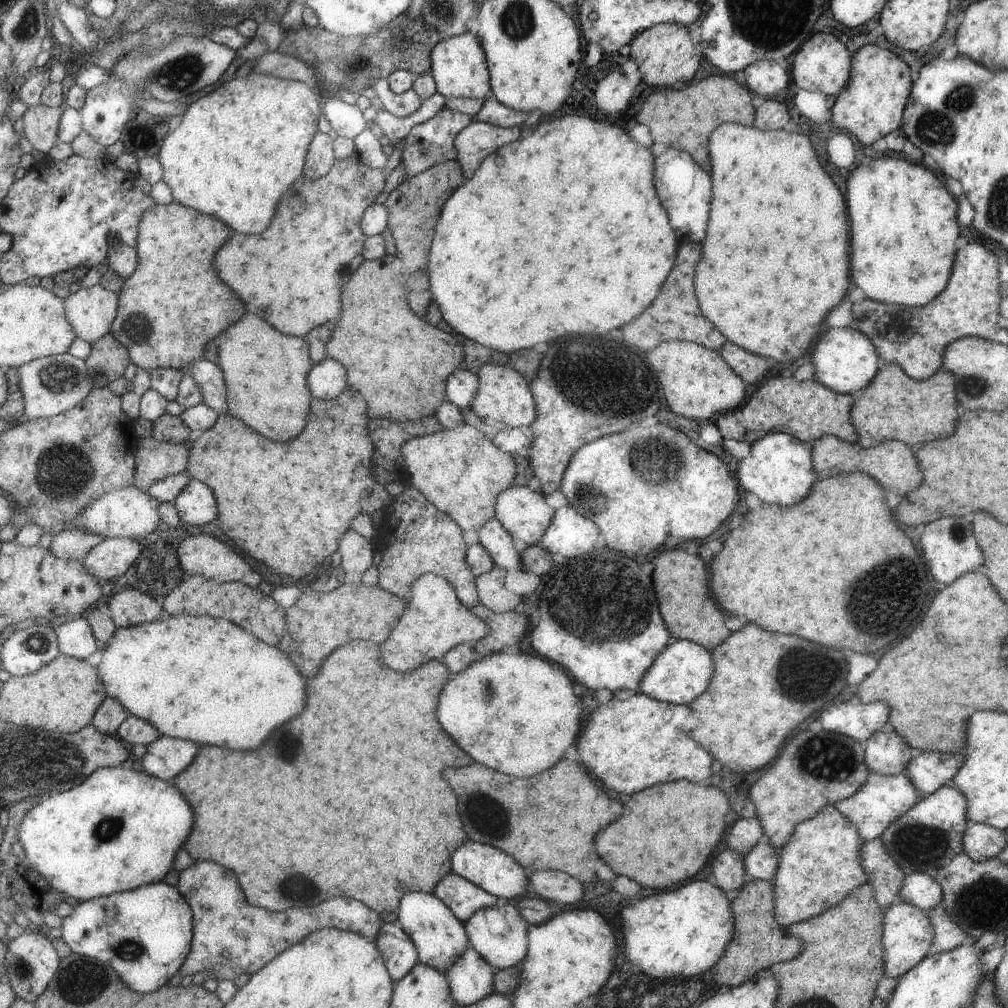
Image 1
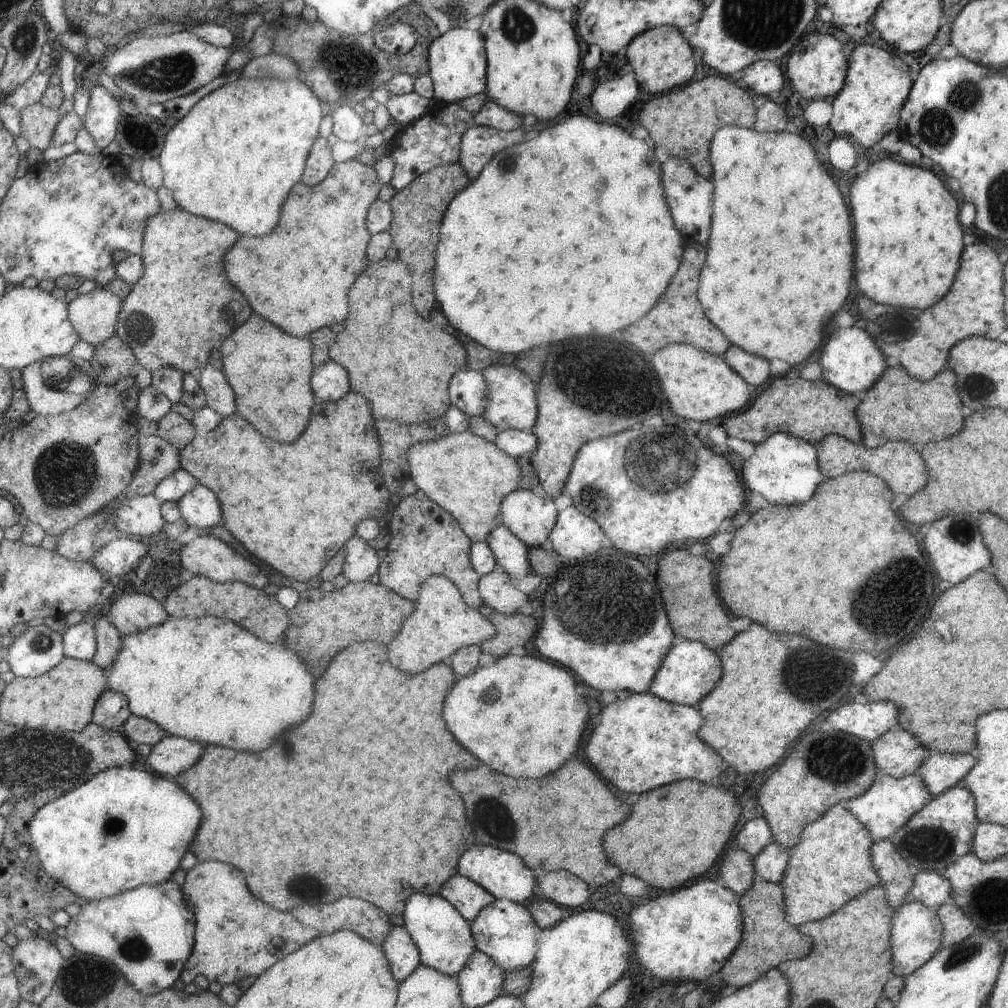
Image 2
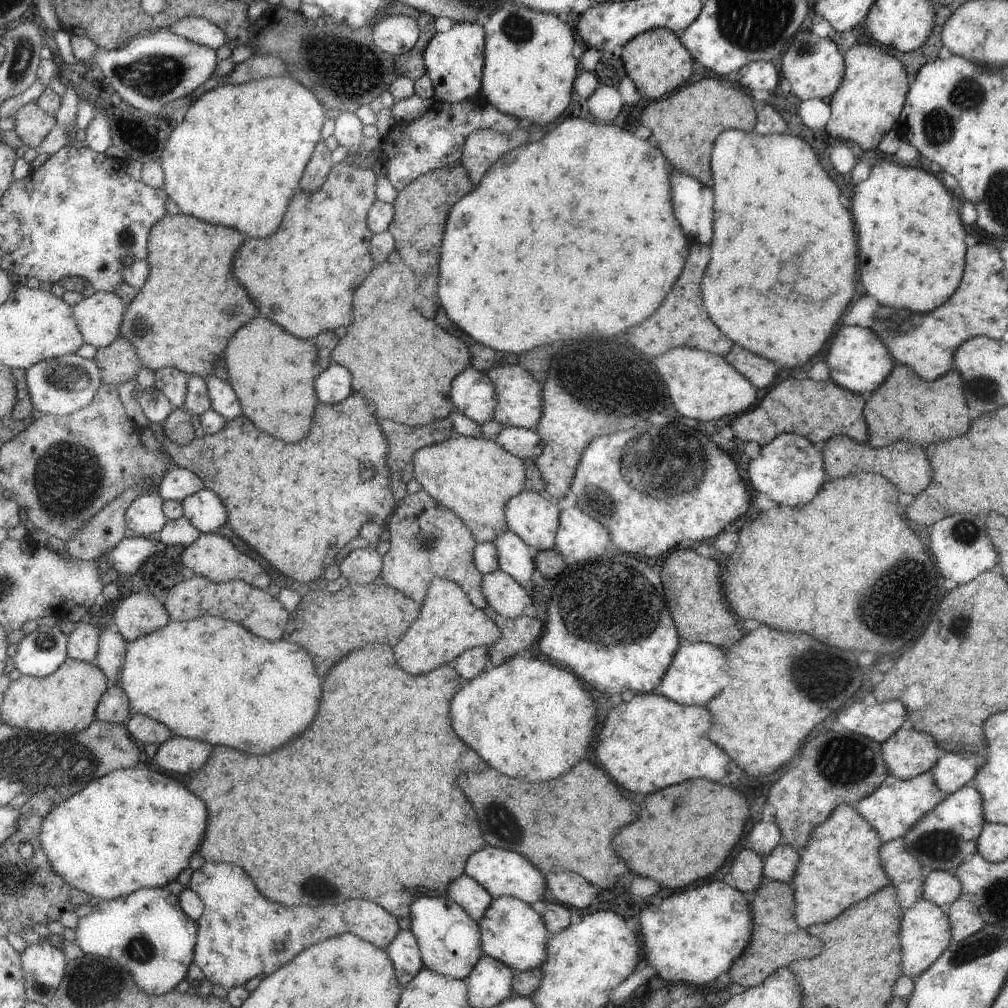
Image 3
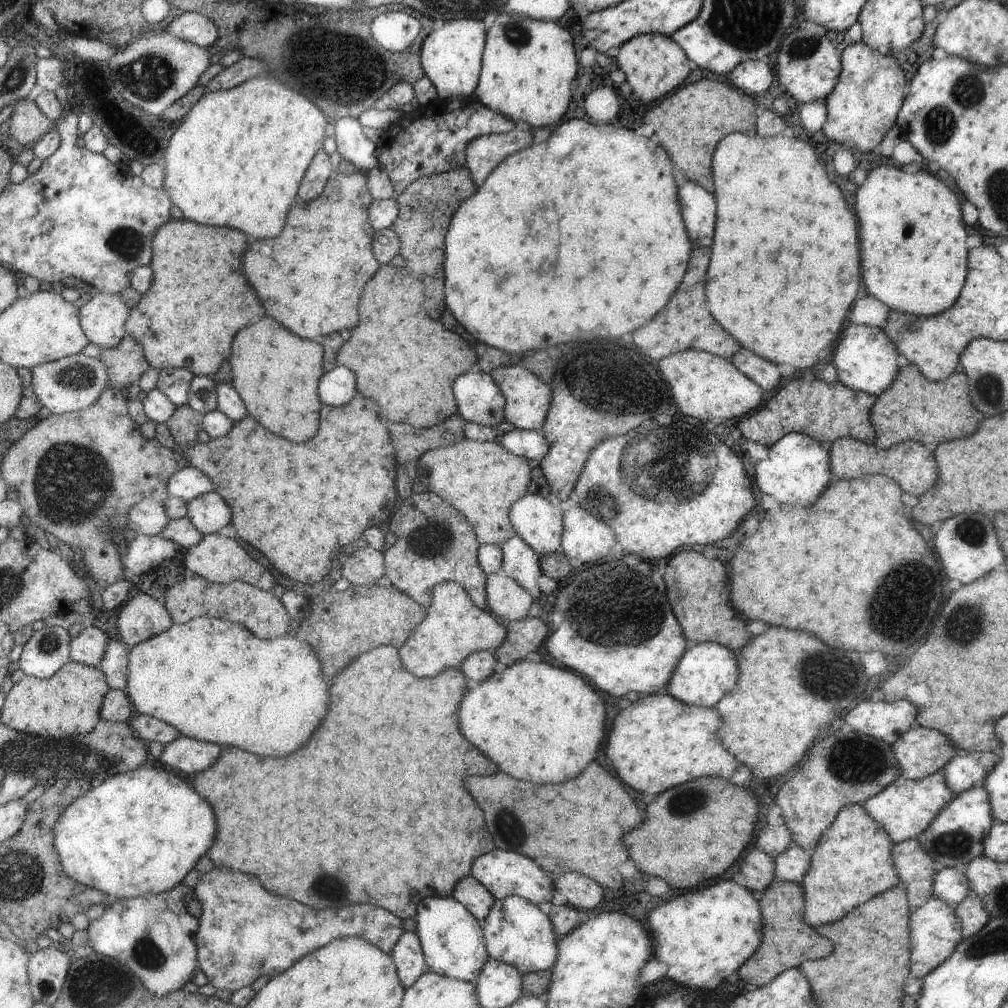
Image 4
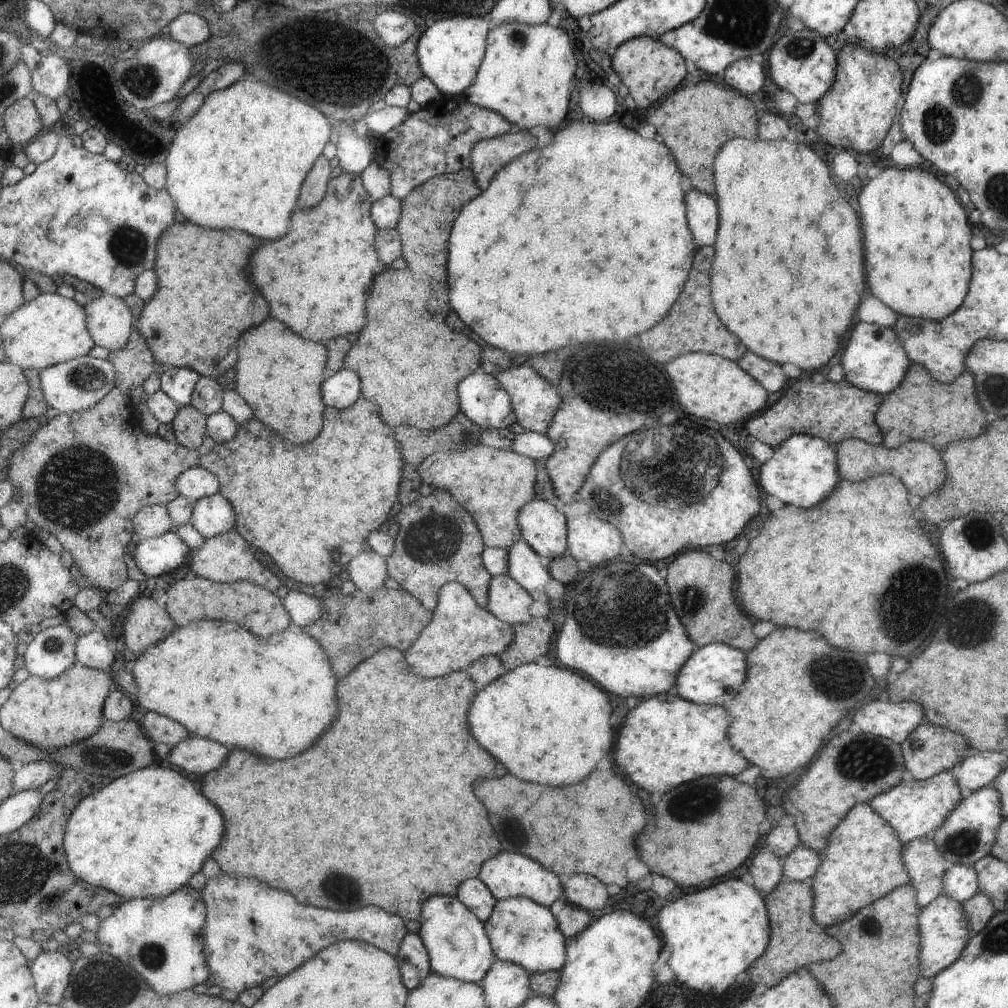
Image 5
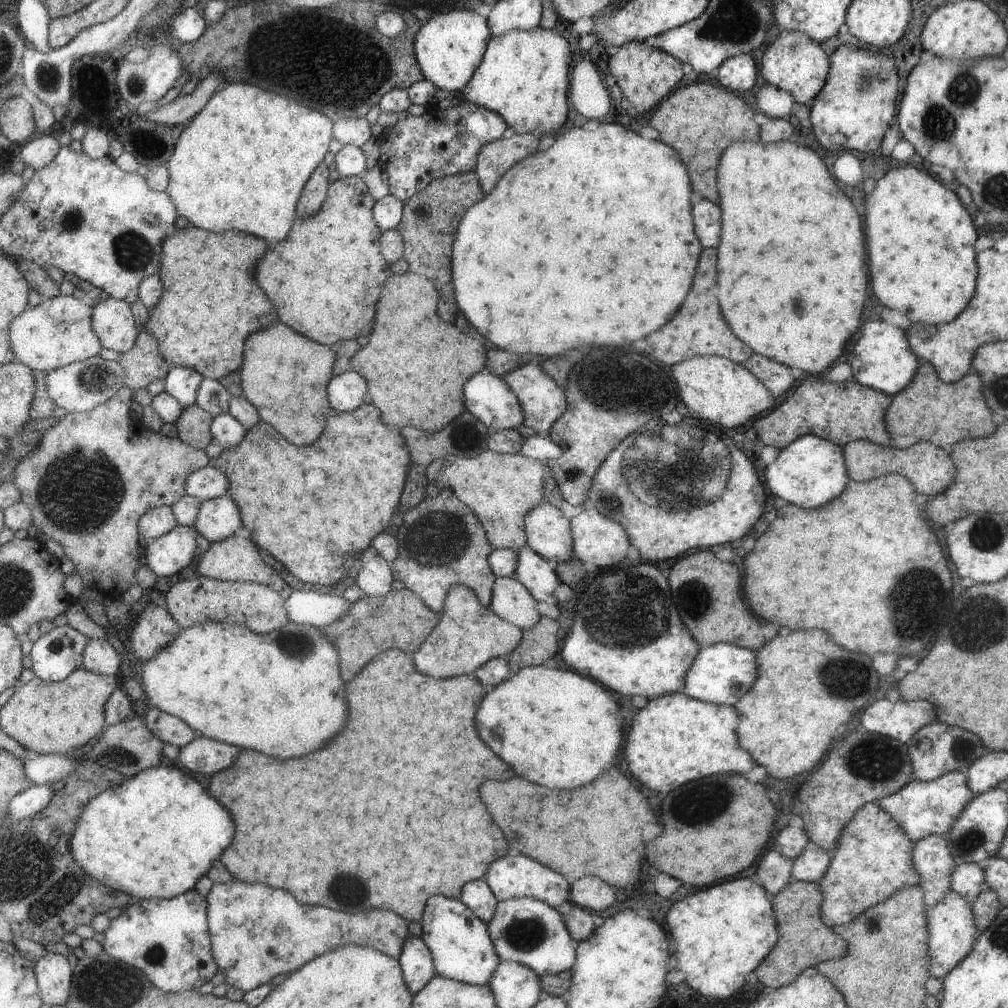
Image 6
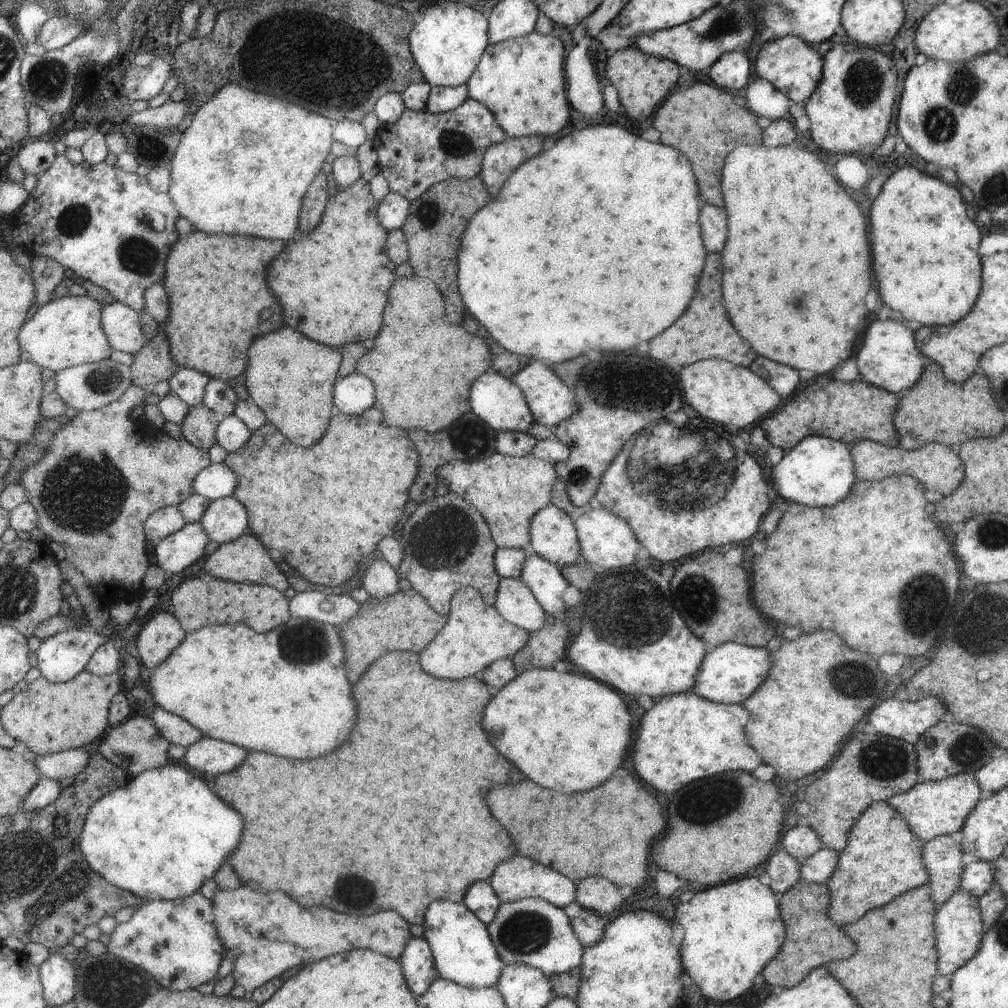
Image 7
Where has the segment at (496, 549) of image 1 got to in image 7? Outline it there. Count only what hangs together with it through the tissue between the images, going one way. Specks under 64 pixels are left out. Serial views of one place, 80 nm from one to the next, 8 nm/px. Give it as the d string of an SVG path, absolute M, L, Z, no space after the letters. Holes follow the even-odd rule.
M530 552L521 578L529 585L547 614L566 611L561 594L569 584L556 564Z

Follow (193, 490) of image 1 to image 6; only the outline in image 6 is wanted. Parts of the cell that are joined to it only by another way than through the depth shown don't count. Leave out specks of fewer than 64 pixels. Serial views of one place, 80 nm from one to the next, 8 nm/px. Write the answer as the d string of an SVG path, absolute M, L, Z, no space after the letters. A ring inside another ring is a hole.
M227 494L211 500L202 501L196 522L201 537L212 543L227 540L235 534L243 533L241 510Z

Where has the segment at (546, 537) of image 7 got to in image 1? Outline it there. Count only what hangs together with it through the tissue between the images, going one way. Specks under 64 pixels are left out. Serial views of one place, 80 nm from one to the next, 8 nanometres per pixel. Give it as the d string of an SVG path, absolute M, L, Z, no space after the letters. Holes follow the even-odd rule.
M513 486L500 494L496 516L521 546L532 546L548 530L554 512L543 494L535 494L526 486Z

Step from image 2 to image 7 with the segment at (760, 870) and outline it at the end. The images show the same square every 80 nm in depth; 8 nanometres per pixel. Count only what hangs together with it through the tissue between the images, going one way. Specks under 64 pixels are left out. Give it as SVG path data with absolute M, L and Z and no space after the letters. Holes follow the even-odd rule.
M822 846L819 851L807 859L798 860L800 864L800 878L804 881L817 884L826 884L831 878L839 853Z

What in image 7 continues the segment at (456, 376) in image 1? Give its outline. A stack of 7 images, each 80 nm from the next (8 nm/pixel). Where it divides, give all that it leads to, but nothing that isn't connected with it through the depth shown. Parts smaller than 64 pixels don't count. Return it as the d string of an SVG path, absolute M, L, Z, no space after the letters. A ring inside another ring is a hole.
M495 370L487 371L477 384L473 384L473 411L487 424L500 431L526 433L534 422L525 393L509 377Z

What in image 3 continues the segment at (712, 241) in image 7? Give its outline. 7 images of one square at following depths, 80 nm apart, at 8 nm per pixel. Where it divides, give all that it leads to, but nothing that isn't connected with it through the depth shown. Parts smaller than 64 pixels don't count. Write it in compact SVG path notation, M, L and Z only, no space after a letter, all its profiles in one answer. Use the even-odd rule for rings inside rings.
M671 169L670 197L674 216L683 228L687 244L709 244L713 222L712 189L685 173Z

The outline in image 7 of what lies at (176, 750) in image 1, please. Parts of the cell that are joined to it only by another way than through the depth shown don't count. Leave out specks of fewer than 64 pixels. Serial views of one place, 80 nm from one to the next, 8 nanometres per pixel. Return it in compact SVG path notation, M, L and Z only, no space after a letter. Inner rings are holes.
M205 736L186 750L183 760L193 770L216 778L239 768L247 754L249 750L239 745Z

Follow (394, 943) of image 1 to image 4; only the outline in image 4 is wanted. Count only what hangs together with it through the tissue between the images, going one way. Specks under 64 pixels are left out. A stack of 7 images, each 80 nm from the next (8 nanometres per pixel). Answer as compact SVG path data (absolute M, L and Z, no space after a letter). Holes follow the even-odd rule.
M405 931L392 955L396 960L398 975L407 989L429 970L424 948L416 931Z

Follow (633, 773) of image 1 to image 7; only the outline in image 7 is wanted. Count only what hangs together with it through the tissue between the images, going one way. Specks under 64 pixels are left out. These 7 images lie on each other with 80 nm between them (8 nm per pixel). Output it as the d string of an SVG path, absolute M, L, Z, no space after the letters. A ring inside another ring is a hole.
M691 690L662 696L654 700L651 710L647 710L641 718L639 732L637 732L637 748L633 748L633 756L631 756L633 768L637 776L645 780L645 784L653 786L659 792L675 792L693 780L707 778L725 770L753 772L761 764L761 760L755 754L755 750L749 746L745 730L747 720L749 720L749 712L743 708L743 705L710 701L705 697L697 696Z

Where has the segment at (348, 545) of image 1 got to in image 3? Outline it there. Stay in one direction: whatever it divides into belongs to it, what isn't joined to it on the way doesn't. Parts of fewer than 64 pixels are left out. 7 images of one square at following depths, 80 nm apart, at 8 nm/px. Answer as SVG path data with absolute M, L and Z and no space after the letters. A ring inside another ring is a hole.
M370 545L353 549L341 561L340 570L349 582L364 585L373 582L377 576L381 576L383 565L384 556L377 552L375 546Z

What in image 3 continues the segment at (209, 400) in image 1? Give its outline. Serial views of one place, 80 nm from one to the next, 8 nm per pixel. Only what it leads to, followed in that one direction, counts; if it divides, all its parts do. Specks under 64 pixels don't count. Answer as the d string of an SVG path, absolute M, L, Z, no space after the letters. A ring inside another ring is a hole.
M209 375L206 379L209 396L212 398L212 408L229 421L241 416L243 414L241 400L237 398L237 392L233 390L233 385L229 380L221 380L214 375Z

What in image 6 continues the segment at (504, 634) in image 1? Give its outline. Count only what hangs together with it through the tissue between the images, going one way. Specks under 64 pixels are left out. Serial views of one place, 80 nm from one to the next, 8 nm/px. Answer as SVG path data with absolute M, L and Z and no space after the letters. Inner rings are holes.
M542 616L531 628L524 629L522 641L508 657L513 675L529 665L541 665L543 660L553 658L563 634L561 620Z

